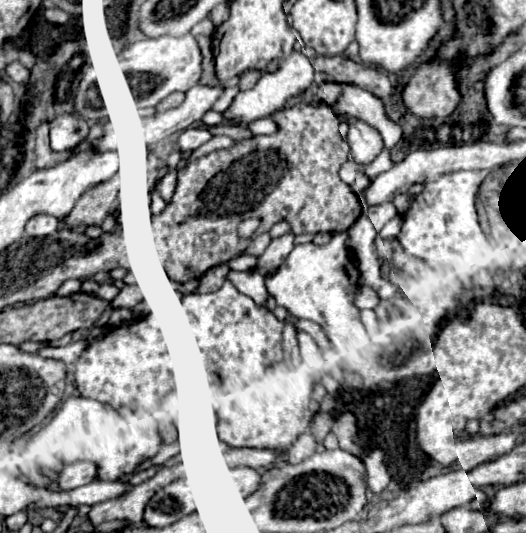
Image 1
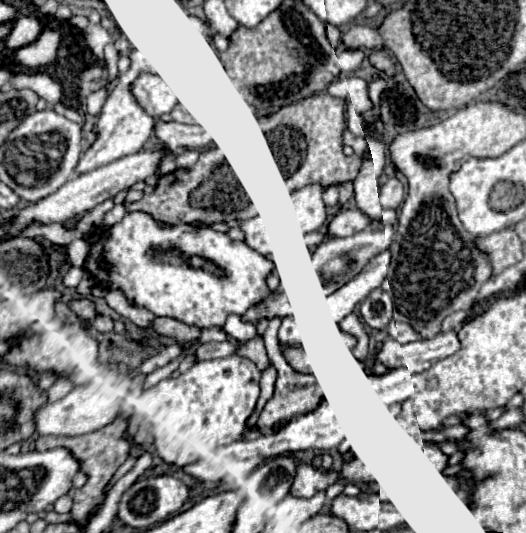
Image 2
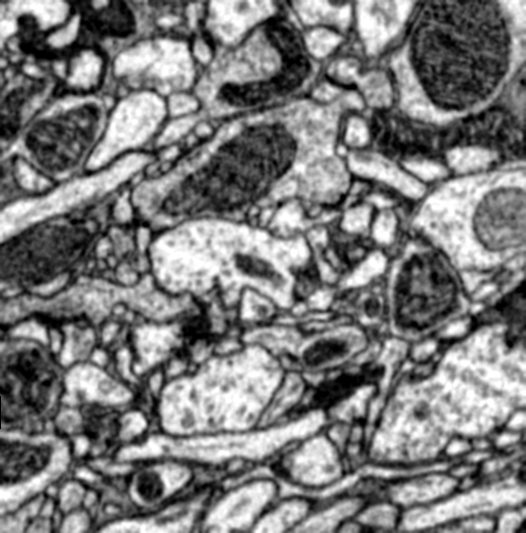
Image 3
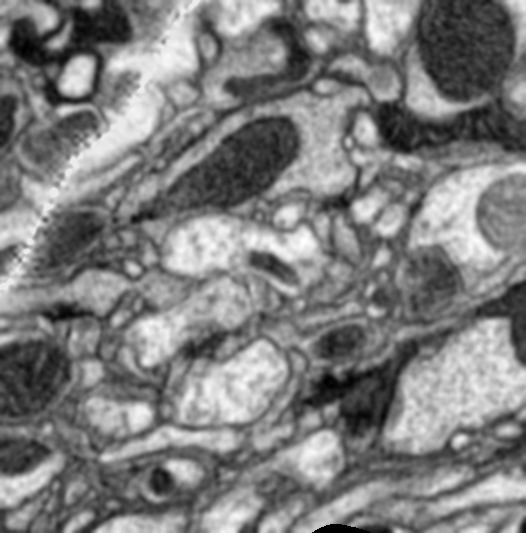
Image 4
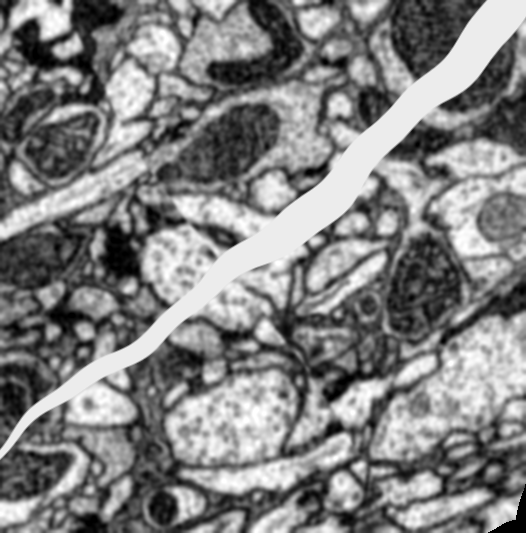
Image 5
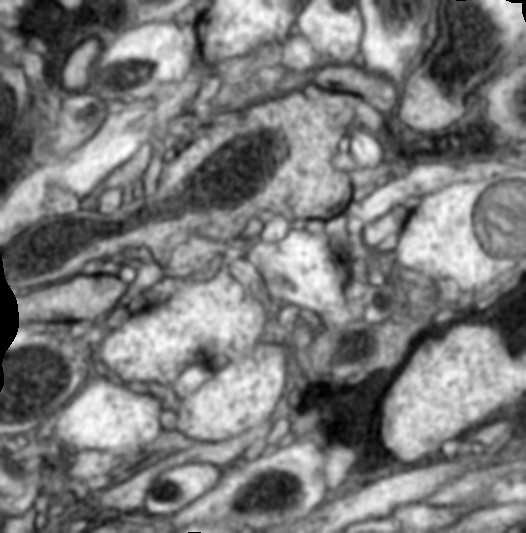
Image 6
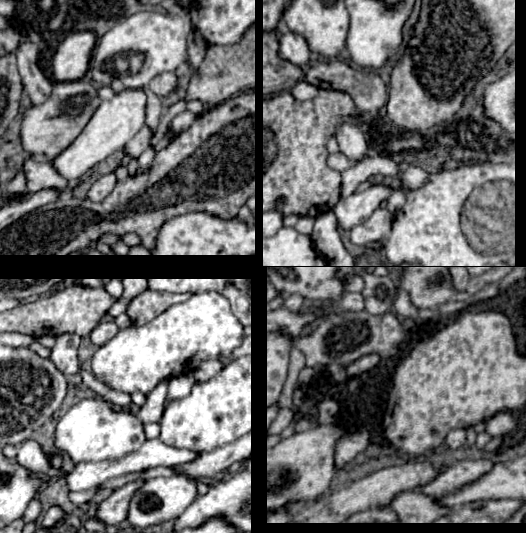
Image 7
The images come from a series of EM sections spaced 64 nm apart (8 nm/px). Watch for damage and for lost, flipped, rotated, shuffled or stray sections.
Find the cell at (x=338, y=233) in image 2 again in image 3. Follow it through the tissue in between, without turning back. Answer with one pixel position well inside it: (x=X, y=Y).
(x=356, y=221)

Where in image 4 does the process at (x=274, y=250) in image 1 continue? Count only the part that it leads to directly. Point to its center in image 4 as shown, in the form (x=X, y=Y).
(x=288, y=217)

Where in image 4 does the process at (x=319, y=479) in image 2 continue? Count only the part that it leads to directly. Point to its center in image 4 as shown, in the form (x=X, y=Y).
(x=318, y=461)

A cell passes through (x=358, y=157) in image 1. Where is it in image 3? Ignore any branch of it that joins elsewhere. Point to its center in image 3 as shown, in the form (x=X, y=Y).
(x=357, y=131)

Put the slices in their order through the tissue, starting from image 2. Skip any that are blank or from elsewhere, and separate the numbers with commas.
2, 5, 3, 4, 7, 6, 1

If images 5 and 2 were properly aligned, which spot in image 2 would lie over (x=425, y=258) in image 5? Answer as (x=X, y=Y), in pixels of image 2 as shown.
(x=429, y=237)

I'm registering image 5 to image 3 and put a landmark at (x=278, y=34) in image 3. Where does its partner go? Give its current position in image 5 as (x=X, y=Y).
(x=265, y=15)

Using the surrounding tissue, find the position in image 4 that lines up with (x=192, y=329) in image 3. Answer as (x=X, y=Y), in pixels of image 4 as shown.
(x=198, y=322)

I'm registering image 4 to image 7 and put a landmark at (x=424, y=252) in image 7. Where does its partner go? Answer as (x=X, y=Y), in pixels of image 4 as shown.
(x=442, y=246)

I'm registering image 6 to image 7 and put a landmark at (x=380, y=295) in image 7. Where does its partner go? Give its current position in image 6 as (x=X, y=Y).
(x=376, y=305)

